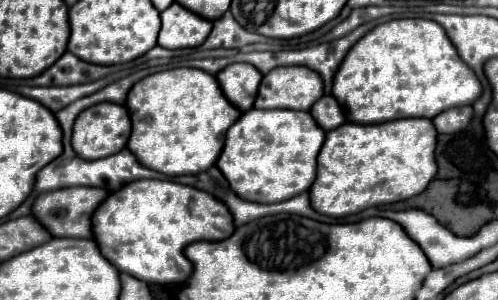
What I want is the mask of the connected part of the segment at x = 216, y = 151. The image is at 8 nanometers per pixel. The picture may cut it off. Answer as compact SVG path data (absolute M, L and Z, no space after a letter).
M188 67L144 77L132 87L124 105L132 119L132 135L126 147L144 167L170 177L200 173L216 165L228 127L240 117L240 111L220 91L214 75Z

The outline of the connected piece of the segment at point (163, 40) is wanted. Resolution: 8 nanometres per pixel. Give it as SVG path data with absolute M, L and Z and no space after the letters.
M172 3L162 15L162 29L158 43L164 49L184 49L198 47L212 31L212 23L204 17L194 15L178 3Z

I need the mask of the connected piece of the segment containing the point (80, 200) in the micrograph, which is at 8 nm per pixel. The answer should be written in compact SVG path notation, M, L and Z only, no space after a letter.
M66 187L60 191L48 191L48 195L40 195L34 199L32 217L38 223L44 223L44 229L50 231L52 237L90 239L92 237L90 215L106 199L106 195L108 195L106 189L96 189L96 187Z

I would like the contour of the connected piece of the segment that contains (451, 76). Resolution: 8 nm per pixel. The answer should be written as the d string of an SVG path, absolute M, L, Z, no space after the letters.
M394 19L376 25L344 57L332 83L332 95L352 123L386 123L404 117L432 119L438 113L472 105L482 85L458 57L446 31L428 19Z

